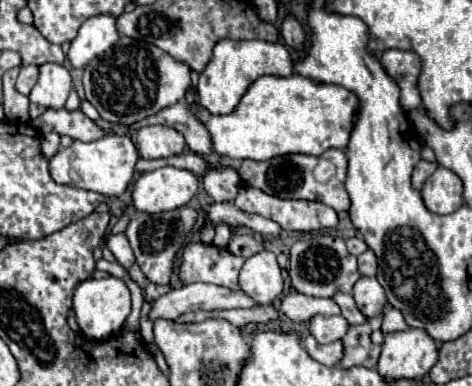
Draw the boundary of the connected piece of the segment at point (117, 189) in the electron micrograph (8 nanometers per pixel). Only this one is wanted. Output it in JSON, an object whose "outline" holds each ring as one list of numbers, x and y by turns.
{"outline":[[111,134,111,136,103,136,99,140,93,140,93,142,73,140,73,144,69,148,59,148,57,154,49,160,49,172,57,184,91,190,91,192,97,192,103,196,119,196,127,190,127,186,135,174,137,158,139,158,139,154,129,136]]}

